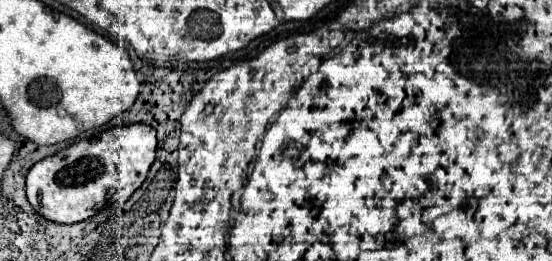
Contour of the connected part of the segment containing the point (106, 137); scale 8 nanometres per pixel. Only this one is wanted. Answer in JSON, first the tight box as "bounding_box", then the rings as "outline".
{"bounding_box":[26,123,156,223],"outline":[[[134,123],[112,127],[94,139],[82,139],[38,161],[26,175],[26,193],[32,207],[54,223],[78,223],[96,215],[106,203],[128,199],[146,179],[156,155],[156,131]]]}

